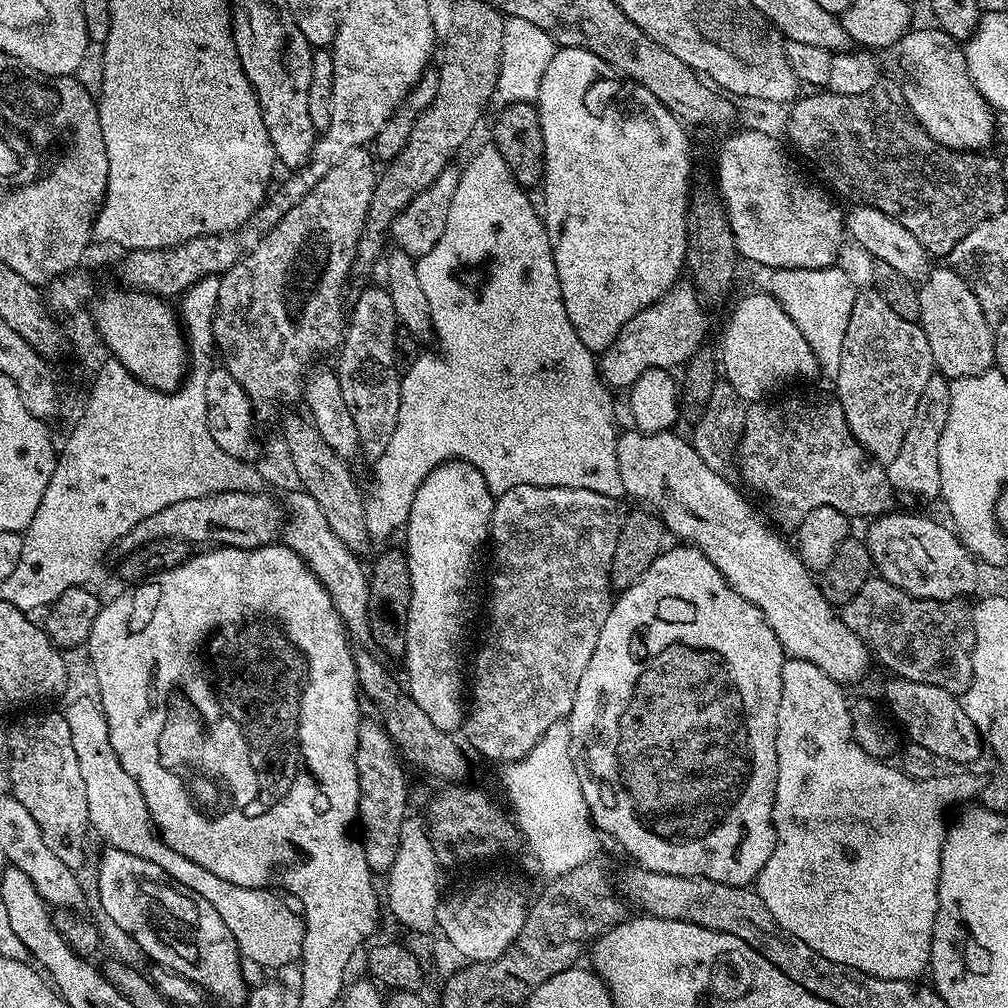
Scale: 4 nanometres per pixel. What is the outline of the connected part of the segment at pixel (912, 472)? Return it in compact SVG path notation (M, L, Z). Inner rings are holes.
M934 374L930 382L926 382L922 398L918 398L918 406L914 410L914 422L910 422L906 438L902 438L902 450L898 450L898 454L894 454L894 458L886 464L888 483L897 493L905 492L908 496L934 496L934 498L940 496L938 442L942 438L942 430L946 426L949 412L949 377Z

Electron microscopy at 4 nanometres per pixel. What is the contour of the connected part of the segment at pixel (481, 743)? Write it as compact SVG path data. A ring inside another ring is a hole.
M529 484L514 486L495 497L490 525L490 548L492 544L496 565L492 568L492 597L488 600L488 633L485 634L472 664L470 660L470 707L462 725L462 733L464 732L465 738L468 739L467 747L477 748L486 759L504 760L503 762L521 760L540 741L542 734L550 730L550 726L567 721L568 715L572 713L574 694L578 694L578 682L590 663L590 654L594 654L594 646L598 646L598 634L602 634L602 625L612 609L614 589L610 570L614 562L614 546L618 546L618 534L624 524L620 503L617 497L598 494L594 490L562 486L543 488Z

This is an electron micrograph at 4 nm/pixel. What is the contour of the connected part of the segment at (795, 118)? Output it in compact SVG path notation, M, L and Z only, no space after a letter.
M881 78L862 94L838 94L827 90L813 92L816 92L813 96L801 95L787 109L787 143L792 143L820 171L819 179L833 193L853 196L856 202L869 204L894 218L894 222L902 222L902 226L906 226L906 230L910 230L910 234L914 234L933 257L947 257L954 246L974 230L974 226L1005 211L1006 185L1002 182L1000 160L984 156L988 154L983 151L962 152L947 148L930 138L930 134L926 134L924 127L912 117L912 111L904 101L904 90L895 80Z

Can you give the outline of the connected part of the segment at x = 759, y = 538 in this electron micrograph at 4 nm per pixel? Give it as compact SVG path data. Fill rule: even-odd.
M629 430L629 432L621 431L616 441L616 457L618 458L618 474L622 474L622 486L625 493L630 497L633 496L636 500L641 500L641 505L647 506L655 515L659 516L660 521L664 523L665 529L669 533L672 532L677 536L677 541L683 542L685 545L696 548L701 554L711 562L716 569L723 574L726 582L738 594L742 594L742 598L746 598L746 602L750 602L754 606L758 606L758 610L766 618L766 622L770 626L770 630L774 630L774 634L778 638L778 642L783 646L785 653L793 660L805 660L806 662L814 662L814 666L818 666L818 670L822 670L822 674L826 674L839 686L849 686L848 684L856 684L864 676L864 671L868 668L868 660L870 661L870 653L868 647L862 642L862 638L858 638L858 634L854 634L854 630L850 630L846 626L846 622L837 612L837 609L828 599L820 593L820 586L817 577L808 571L804 563L800 561L799 556L791 547L788 548L775 536L777 533L771 527L767 528L758 517L752 513L750 505L744 501L743 496L728 482L729 477L720 473L715 473L710 470L702 462L702 458L698 456L698 451L694 448L692 443L687 439L684 440L680 436L675 436L675 431L669 430L667 432L637 432Z

